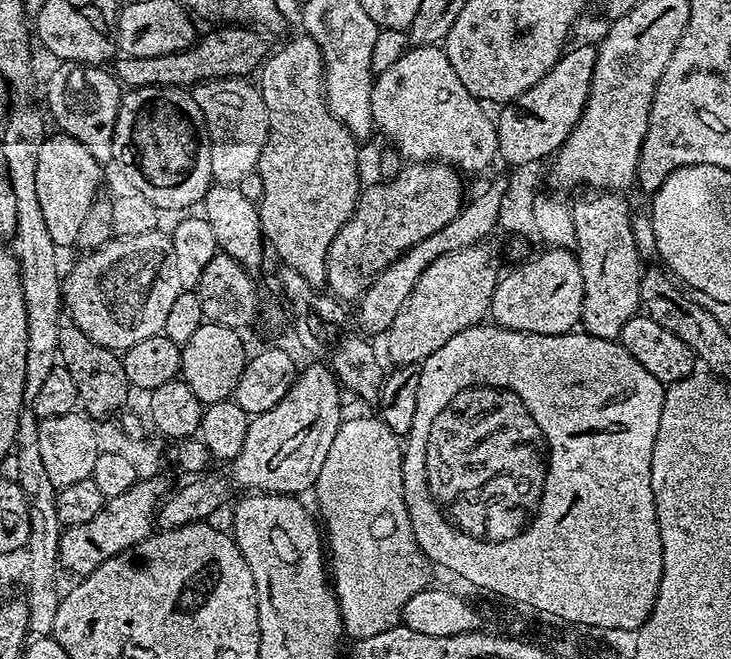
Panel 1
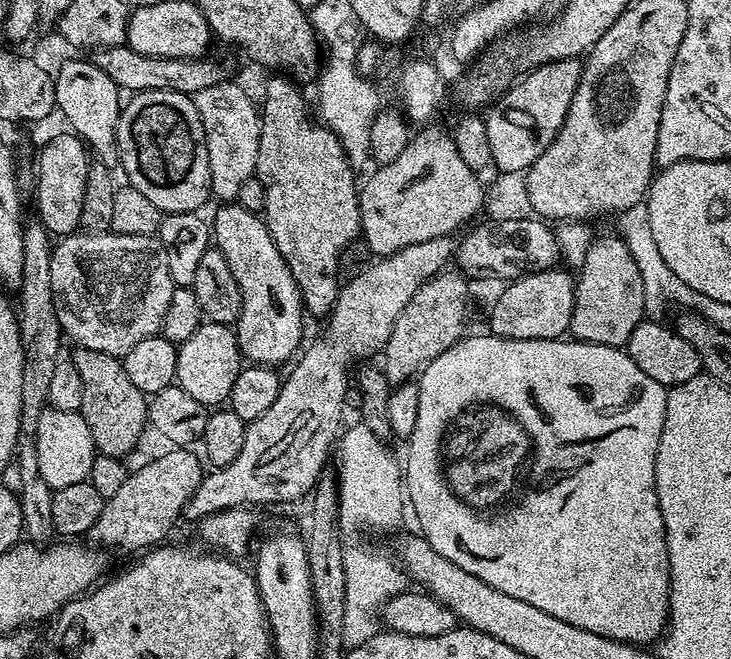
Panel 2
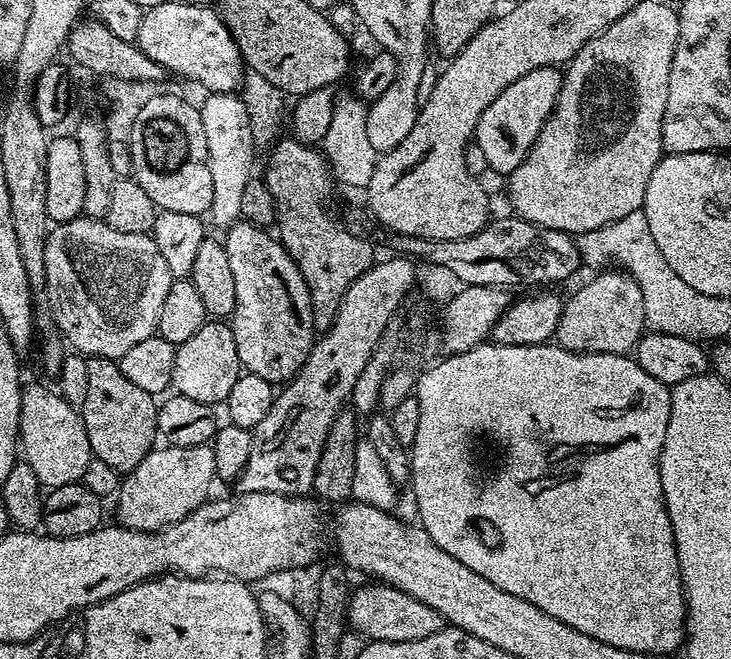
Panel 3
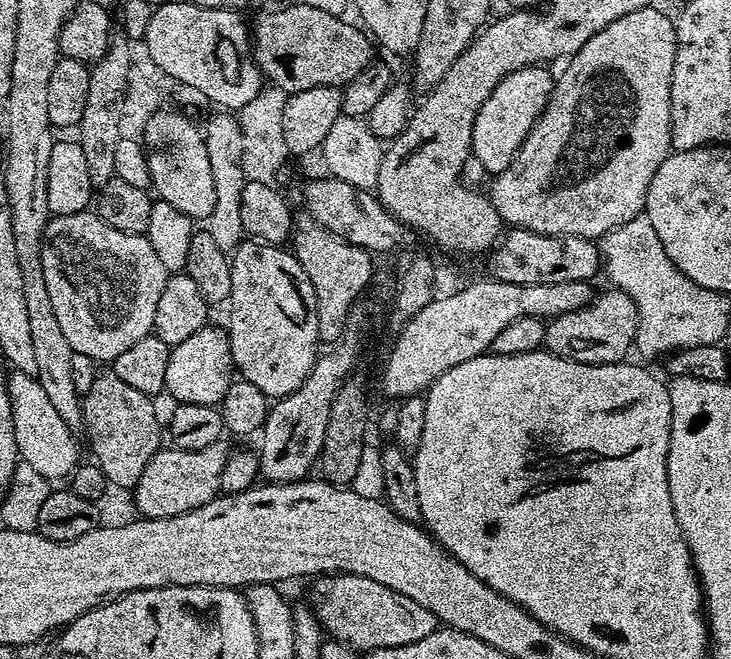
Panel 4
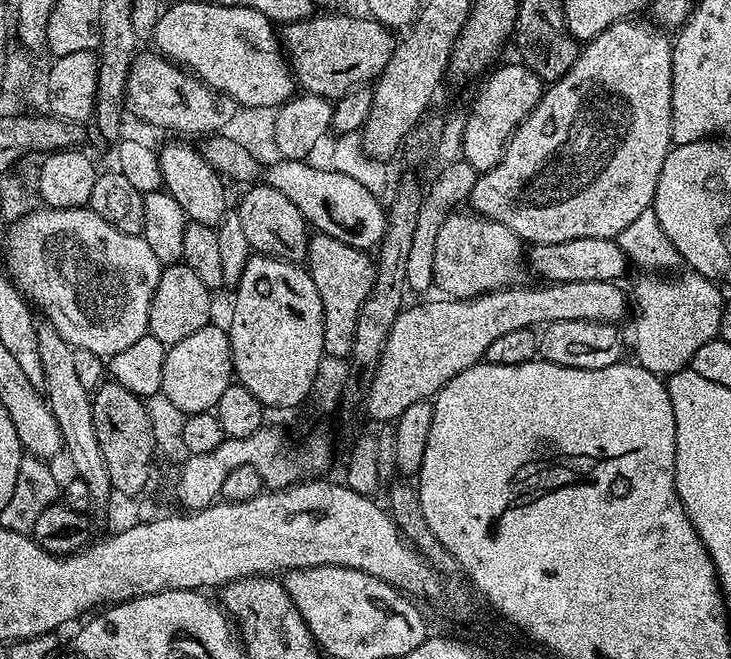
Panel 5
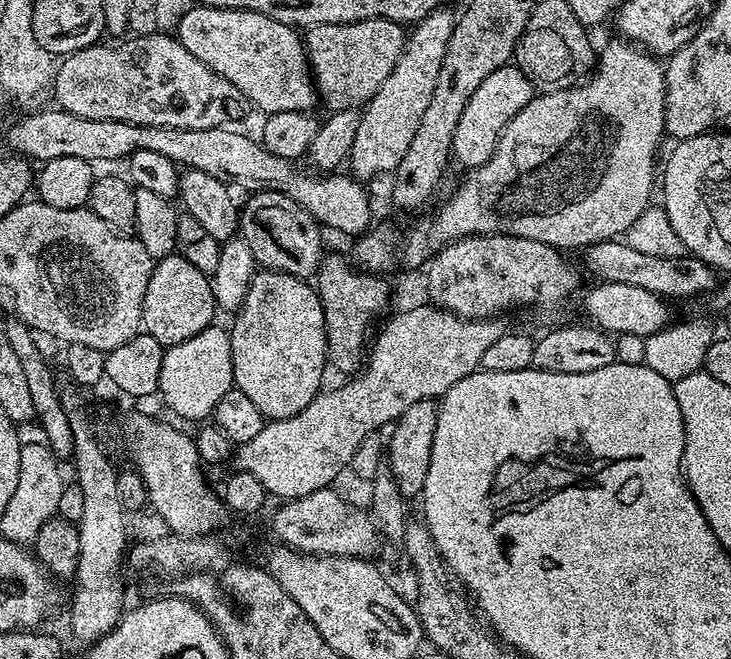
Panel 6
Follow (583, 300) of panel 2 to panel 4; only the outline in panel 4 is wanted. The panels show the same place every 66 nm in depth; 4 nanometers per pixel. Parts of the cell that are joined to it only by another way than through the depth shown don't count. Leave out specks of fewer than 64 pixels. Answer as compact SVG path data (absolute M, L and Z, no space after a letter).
M611 290L593 295L588 307L553 316L544 326L544 348L555 356L583 364L618 364L629 359L638 330L635 302L622 291Z

